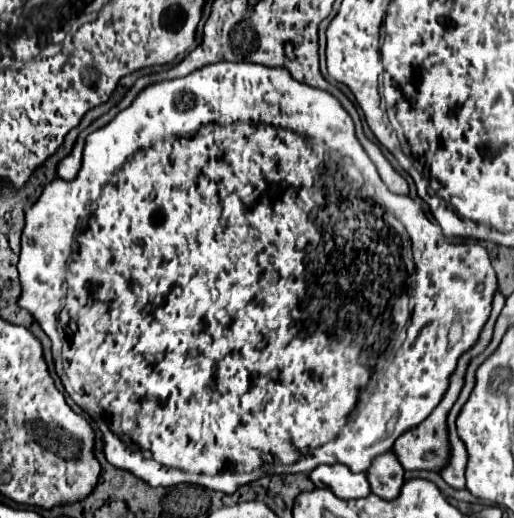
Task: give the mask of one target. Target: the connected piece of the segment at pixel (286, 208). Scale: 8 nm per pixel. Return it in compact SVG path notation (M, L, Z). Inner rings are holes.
M222 61L204 65L186 77L156 81L154 85L144 87L134 103L120 111L108 125L86 137L84 159L76 179L52 179L26 215L18 261L22 285L18 305L26 309L50 337L56 373L74 403L86 411L102 431L104 455L114 467L134 473L152 487L194 483L226 495L260 477L278 473L310 473L322 463L344 463L354 473L362 473L372 465L374 457L390 451L394 441L404 431L422 423L438 407L438 401L448 389L450 375L456 371L458 359L476 345L480 331L490 317L492 299L498 291L496 271L481 244L448 245L440 227L426 217L422 207L412 197L388 193L382 187L378 193L378 185L384 183L380 183L372 164L354 135L352 117L344 111L334 95L296 81L284 67L264 67L258 63ZM338 171L343 171L343 175L345 172L366 174L364 185L372 189L372 197L376 197L380 205L366 197L360 181L352 181L352 177L344 179L344 193L338 195L338 199L342 199L342 207L336 205ZM344 205L354 205L354 209L348 211L350 233L342 233ZM412 299L416 303L412 321L404 347L400 347L406 321L410 319ZM458 313L464 321L464 335L456 345L450 345L448 329ZM358 335L360 343L354 347ZM392 357L392 365L382 368L380 359L390 361Z

